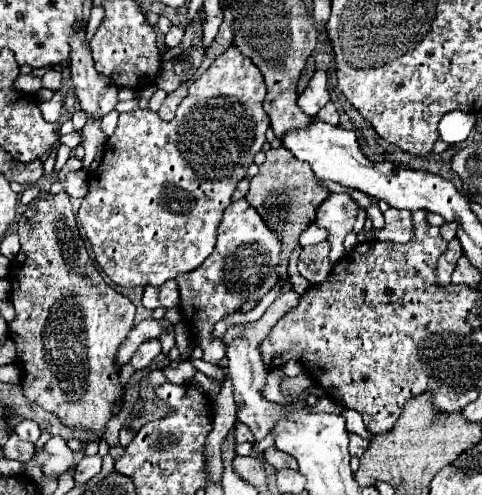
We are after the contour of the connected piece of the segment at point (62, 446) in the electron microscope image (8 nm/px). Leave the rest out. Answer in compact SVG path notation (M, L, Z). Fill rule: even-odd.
M54 436L54 438L50 438L44 444L44 448L38 452L36 460L42 466L42 472L46 476L60 476L60 474L64 474L66 470L72 468L74 454L66 446L66 440L64 438Z

